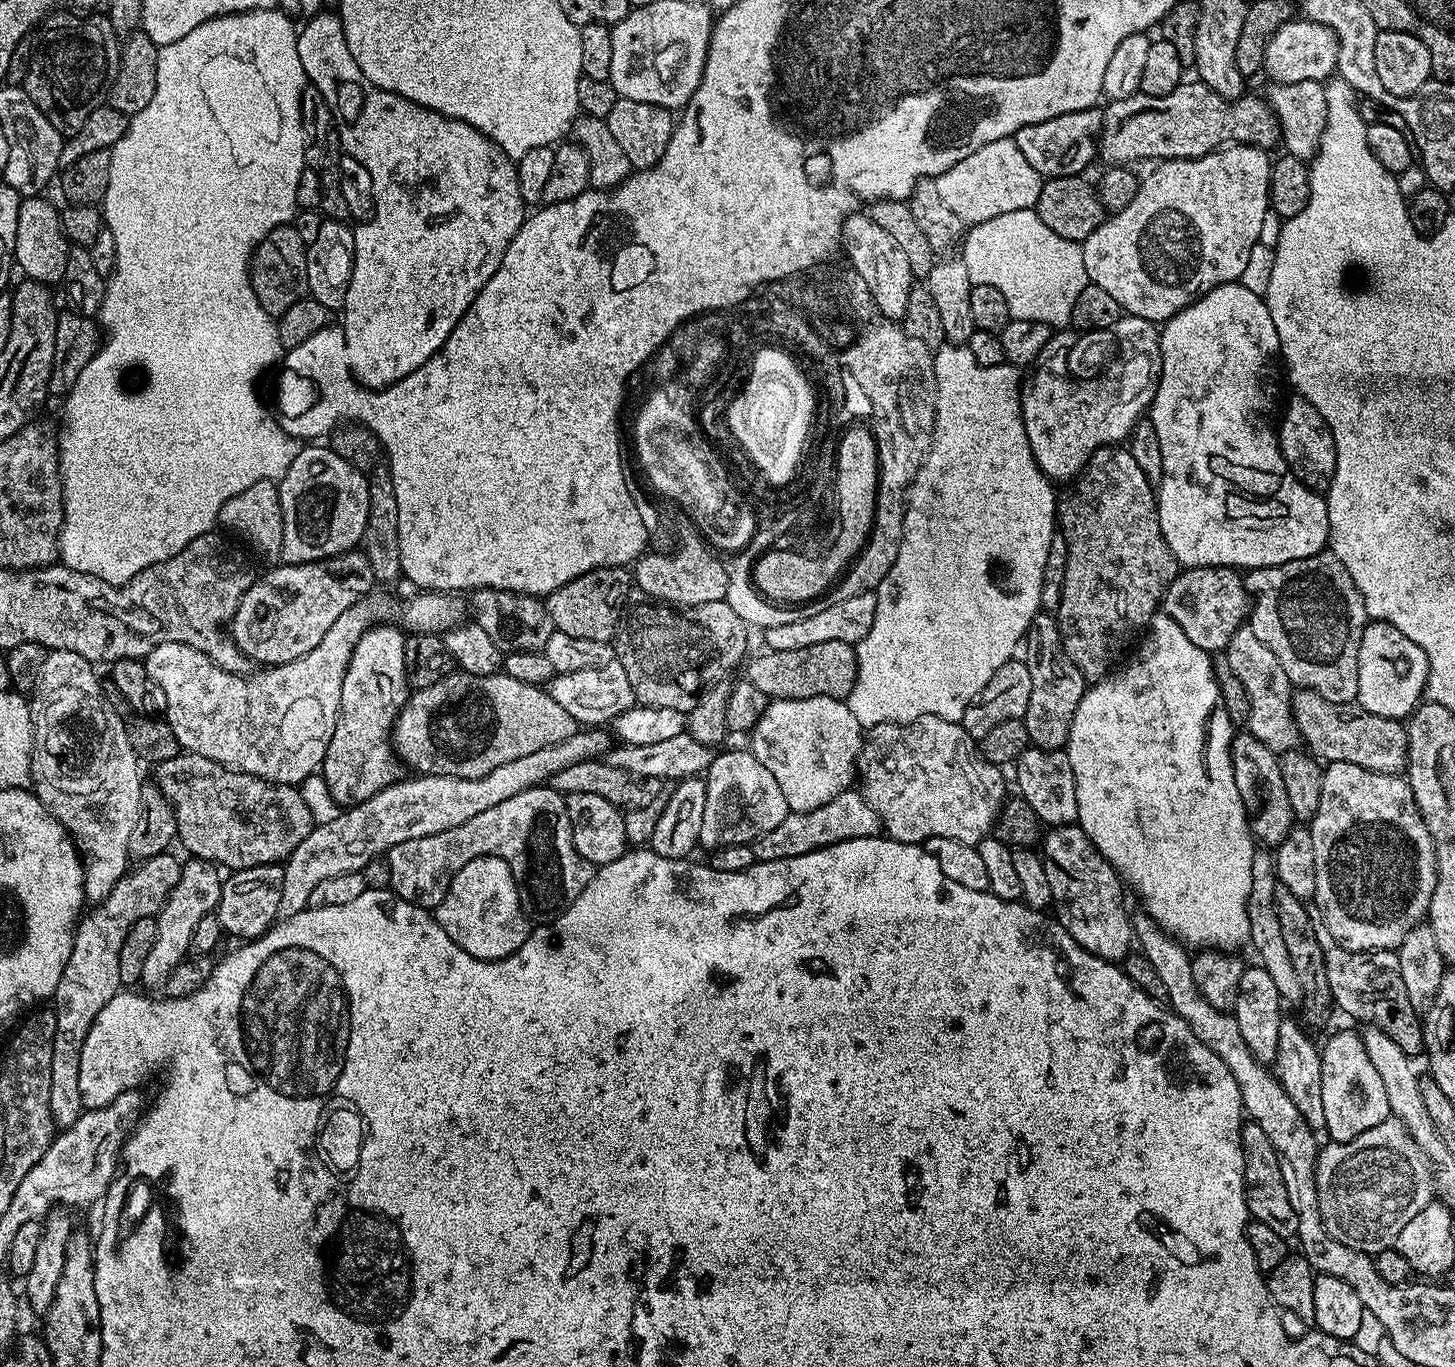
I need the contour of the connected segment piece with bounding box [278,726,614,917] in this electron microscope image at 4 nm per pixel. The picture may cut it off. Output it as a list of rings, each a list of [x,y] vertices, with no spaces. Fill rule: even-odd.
[[[592,726],[587,730],[578,730],[570,738],[566,738],[566,742],[558,742],[554,746],[542,746],[542,750],[534,750],[534,754],[526,754],[523,758],[514,758],[514,762],[506,762],[506,766],[498,766],[498,770],[490,770],[490,774],[486,774],[482,778],[454,778],[453,776],[425,776],[423,774],[413,775],[413,780],[401,778],[396,783],[383,788],[378,794],[374,794],[370,798],[366,798],[366,802],[351,805],[347,810],[342,810],[338,814],[338,818],[334,818],[334,822],[326,822],[325,824],[316,824],[310,834],[306,834],[306,838],[302,838],[302,842],[298,842],[298,846],[290,853],[287,860],[283,861],[284,877],[282,878],[282,902],[278,902],[278,910],[280,916],[293,916],[308,907],[308,899],[310,898],[310,890],[314,890],[314,886],[318,886],[318,882],[326,882],[326,878],[338,878],[338,874],[350,874],[351,872],[363,872],[366,862],[370,862],[376,856],[384,856],[398,842],[410,842],[410,838],[426,838],[430,834],[442,834],[442,830],[450,830],[454,826],[462,826],[462,822],[470,822],[470,818],[474,818],[474,814],[482,814],[482,810],[490,810],[490,806],[498,806],[498,802],[506,802],[506,798],[514,798],[514,794],[522,794],[522,790],[527,788],[541,787],[551,778],[555,772],[564,772],[567,768],[572,768],[575,764],[583,765],[589,758],[600,758],[605,755],[613,747],[614,740],[611,735],[603,727]]]

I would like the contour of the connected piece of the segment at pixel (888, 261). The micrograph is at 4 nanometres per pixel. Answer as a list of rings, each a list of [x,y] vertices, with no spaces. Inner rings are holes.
[[[860,210],[845,216],[840,238],[846,242],[847,263],[863,277],[866,288],[875,291],[884,312],[887,312],[886,319],[891,322],[903,321],[910,290],[914,287],[914,277],[910,262],[906,262],[906,254],[902,254],[898,242],[894,242],[894,238],[890,238],[882,226],[875,224]]]

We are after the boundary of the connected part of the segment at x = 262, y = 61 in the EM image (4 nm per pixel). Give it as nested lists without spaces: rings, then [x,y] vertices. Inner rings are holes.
[[[279,7],[263,8],[253,12],[234,12],[231,16],[216,16],[213,20],[202,22],[198,30],[190,30],[186,38],[178,38],[178,42],[170,42],[160,48],[158,54],[158,74],[156,75],[156,85],[154,86],[154,98],[150,98],[150,103],[144,107],[141,112],[137,112],[128,122],[126,134],[110,150],[110,186],[106,186],[106,194],[102,201],[102,220],[106,225],[106,230],[112,235],[114,250],[116,251],[116,267],[107,277],[106,287],[104,290],[104,301],[98,313],[98,324],[101,329],[108,331],[108,337],[103,337],[102,343],[97,347],[95,354],[92,355],[92,361],[78,374],[76,384],[72,388],[70,395],[63,401],[64,420],[68,425],[64,428],[64,433],[58,436],[58,451],[60,453],[60,490],[64,493],[64,524],[60,528],[60,547],[58,549],[59,559],[65,568],[73,568],[82,574],[94,574],[102,578],[102,582],[107,584],[122,585],[129,584],[142,570],[178,554],[194,538],[207,536],[213,531],[217,523],[219,508],[232,495],[244,491],[248,486],[263,480],[279,481],[281,476],[286,474],[290,462],[300,453],[302,444],[293,436],[287,436],[280,429],[277,417],[271,411],[264,409],[264,404],[260,401],[260,396],[256,393],[256,383],[260,380],[260,375],[271,366],[275,365],[282,356],[282,345],[278,338],[276,329],[277,321],[271,314],[264,309],[258,302],[254,294],[254,286],[250,275],[250,265],[252,257],[256,250],[256,245],[261,244],[264,239],[270,235],[276,228],[283,228],[293,223],[294,217],[298,211],[296,195],[298,194],[298,178],[302,178],[305,170],[304,162],[304,141],[302,139],[302,129],[300,127],[300,95],[304,93],[306,87],[306,77],[302,70],[302,62],[298,58],[298,46],[296,45],[297,29],[292,29],[293,17],[289,13],[281,12]]]

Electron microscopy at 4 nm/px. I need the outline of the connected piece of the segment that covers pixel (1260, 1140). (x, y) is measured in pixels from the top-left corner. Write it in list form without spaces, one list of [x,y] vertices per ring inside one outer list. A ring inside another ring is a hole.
[[[1251,1122],[1240,1129],[1240,1145],[1244,1151],[1244,1193],[1249,1217],[1270,1226],[1270,1230],[1284,1241],[1291,1241],[1298,1230],[1298,1214],[1294,1206],[1290,1206],[1290,1194],[1286,1194],[1280,1155],[1274,1150],[1270,1138],[1266,1138],[1262,1126]]]

